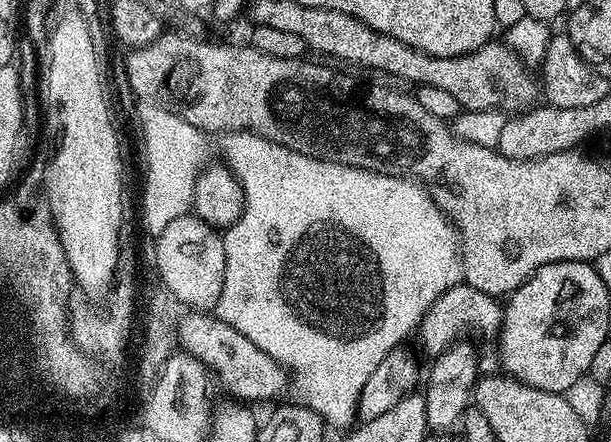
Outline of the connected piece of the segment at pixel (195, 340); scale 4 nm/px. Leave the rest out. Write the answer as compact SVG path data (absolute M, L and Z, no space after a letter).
M190 310L185 313L187 316L183 320L179 319L176 324L177 343L181 351L187 352L189 356L194 356L201 364L210 369L215 377L222 379L223 384L230 392L229 395L239 402L254 402L250 400L270 400L273 396L278 396L282 391L288 388L288 372L282 367L276 358L264 354L256 342L244 338L240 330L228 326L228 322L219 320L217 315L211 314L206 310Z

